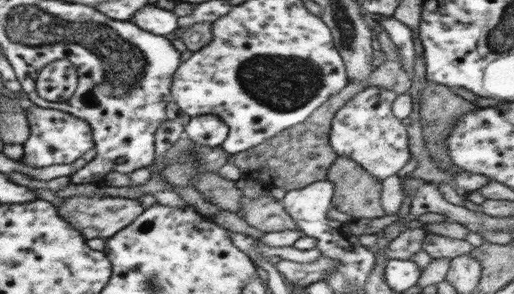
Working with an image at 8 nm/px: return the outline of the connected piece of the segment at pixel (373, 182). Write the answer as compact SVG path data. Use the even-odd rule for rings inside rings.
M337 157L329 167L326 180L334 184L332 206L353 220L386 215L380 201L382 182L354 160Z

